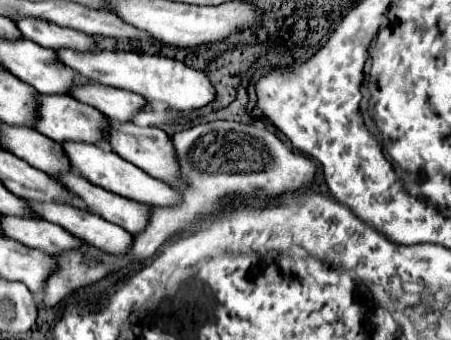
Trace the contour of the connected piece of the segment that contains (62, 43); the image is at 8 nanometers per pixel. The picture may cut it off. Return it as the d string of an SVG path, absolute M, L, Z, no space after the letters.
M21 18L17 20L17 28L23 32L23 38L41 44L43 48L69 48L75 52L91 52L97 48L93 36L83 32L55 26L53 22L45 22L39 18Z

